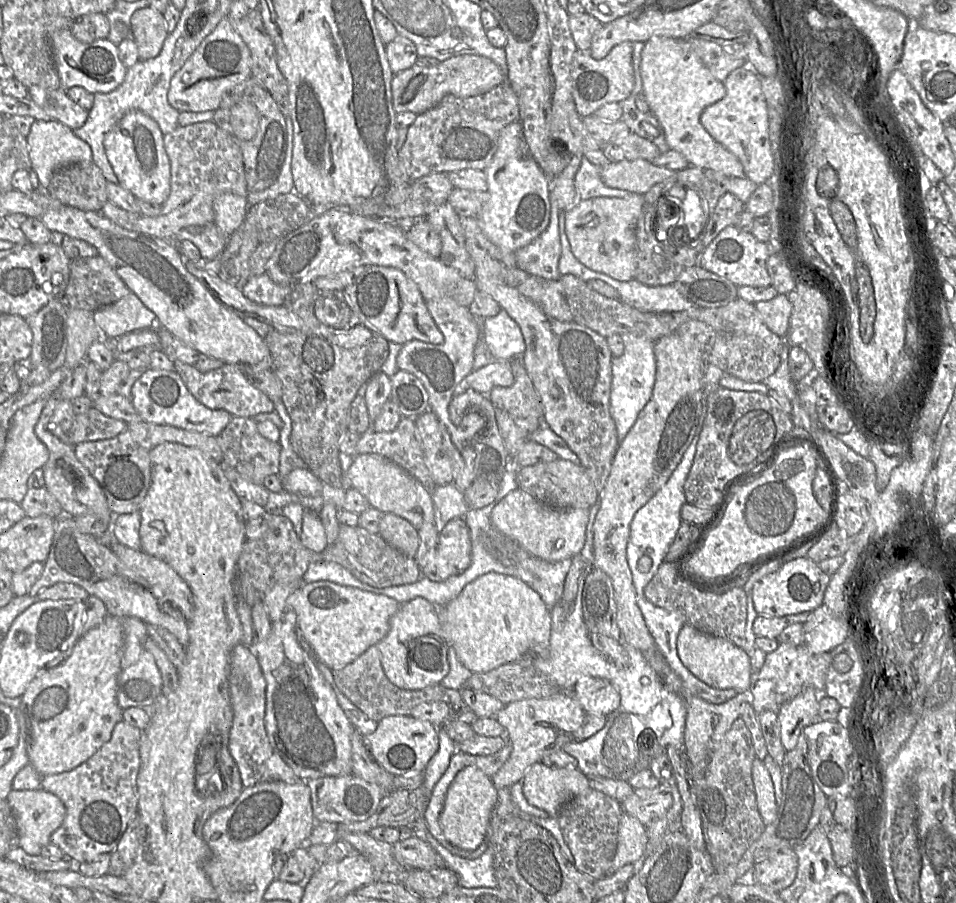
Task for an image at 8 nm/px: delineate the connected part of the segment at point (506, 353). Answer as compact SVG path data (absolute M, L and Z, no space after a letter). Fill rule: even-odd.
M503 308L495 316L482 320L481 340L497 360L520 358L525 351L520 327Z

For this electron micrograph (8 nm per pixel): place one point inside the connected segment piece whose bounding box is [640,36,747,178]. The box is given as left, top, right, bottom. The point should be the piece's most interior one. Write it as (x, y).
(677, 86)

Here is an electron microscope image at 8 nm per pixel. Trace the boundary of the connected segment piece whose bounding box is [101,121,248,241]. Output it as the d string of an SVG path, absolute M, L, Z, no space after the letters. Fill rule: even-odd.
M213 121L178 126L164 135L163 143L170 161L170 194L161 205L160 214L149 217L131 213L107 201L101 209L106 218L124 229L172 241L184 228L202 228L213 223L213 202L219 194L247 197L243 156L238 141Z

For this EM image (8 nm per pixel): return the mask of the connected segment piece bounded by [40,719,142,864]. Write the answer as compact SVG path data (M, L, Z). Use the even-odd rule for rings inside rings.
M120 720L112 731L111 738L106 742L93 756L91 756L83 764L79 765L73 770L62 772L59 774L47 775L41 778L40 788L57 796L65 806L66 814L61 826L53 832L51 835L50 843L59 847L66 855L67 859L70 859L74 864L90 863L95 861L99 856L104 853L112 853L117 847L123 833L127 829L127 826L131 819L137 814L138 811L138 797L137 797L137 776L140 767L140 738L142 731L124 720Z

